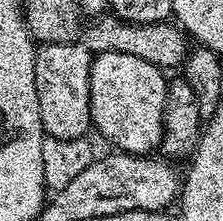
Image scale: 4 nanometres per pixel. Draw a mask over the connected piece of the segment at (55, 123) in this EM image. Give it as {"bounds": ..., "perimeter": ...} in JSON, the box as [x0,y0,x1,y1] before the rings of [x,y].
{"bounds":[35,44,93,140],"perimeter":[[[40,44],[35,50],[35,82],[37,103],[41,111],[43,132],[59,140],[75,140],[92,132],[89,111],[89,75],[93,54],[86,44]]]}

